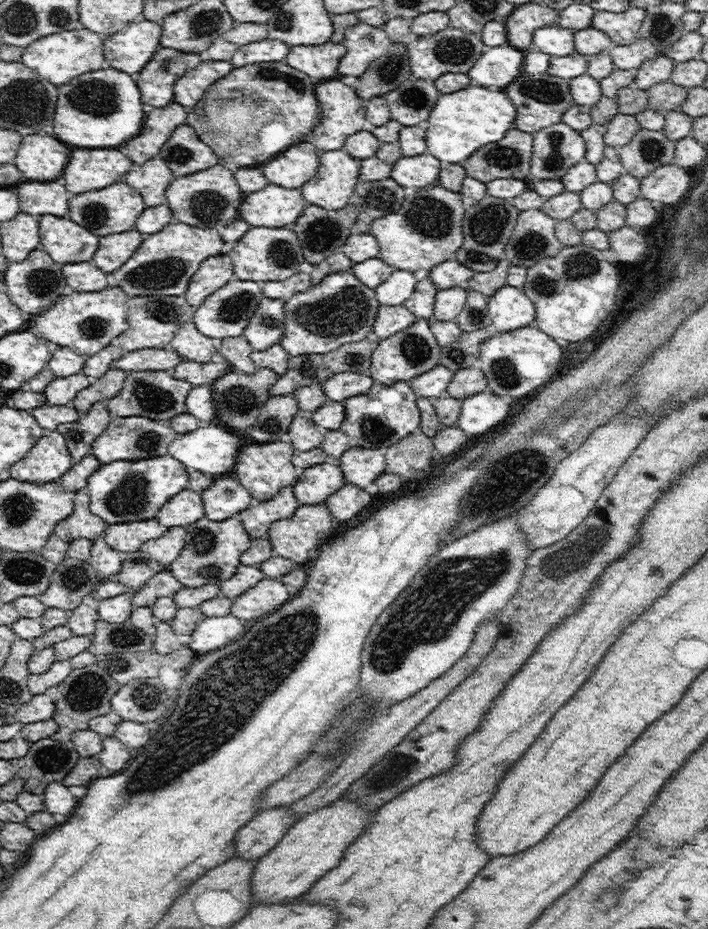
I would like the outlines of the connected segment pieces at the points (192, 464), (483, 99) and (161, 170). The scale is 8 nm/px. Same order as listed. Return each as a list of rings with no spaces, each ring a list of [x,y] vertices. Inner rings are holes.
[[[220,423],[207,427],[198,427],[186,434],[178,434],[168,446],[167,454],[182,462],[188,470],[199,470],[206,476],[227,475],[234,472],[241,450],[244,448],[246,435],[230,432]]]
[[[475,83],[462,90],[438,97],[436,107],[426,122],[427,149],[443,164],[464,166],[472,153],[481,146],[498,142],[514,128],[516,106],[504,90],[483,87]]]
[[[157,155],[144,164],[133,163],[124,181],[139,191],[146,207],[155,207],[165,202],[167,188],[174,178],[166,161]]]

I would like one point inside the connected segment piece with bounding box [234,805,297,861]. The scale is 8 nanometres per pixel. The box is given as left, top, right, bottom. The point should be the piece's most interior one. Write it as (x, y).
(261, 834)

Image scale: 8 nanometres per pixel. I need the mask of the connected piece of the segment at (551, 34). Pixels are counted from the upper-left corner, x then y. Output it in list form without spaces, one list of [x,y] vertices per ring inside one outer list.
[[[559,24],[544,26],[534,32],[533,48],[556,56],[568,56],[576,51],[574,33]]]

